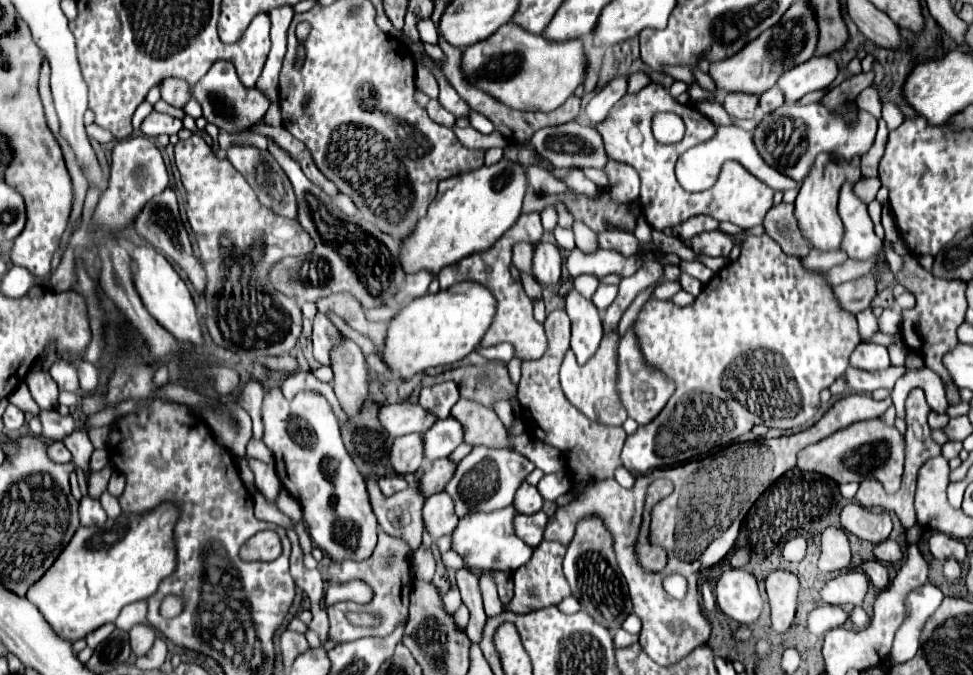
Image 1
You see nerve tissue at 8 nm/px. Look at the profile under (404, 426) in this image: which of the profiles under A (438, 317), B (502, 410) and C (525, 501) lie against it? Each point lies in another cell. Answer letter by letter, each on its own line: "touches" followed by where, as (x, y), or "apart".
A: apart
B: apart
C: apart

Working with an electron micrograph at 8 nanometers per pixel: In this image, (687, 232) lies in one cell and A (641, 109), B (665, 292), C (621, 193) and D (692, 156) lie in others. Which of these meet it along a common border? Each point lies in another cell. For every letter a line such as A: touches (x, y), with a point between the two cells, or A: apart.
A: touches (697, 215)
B: apart
C: apart
D: apart

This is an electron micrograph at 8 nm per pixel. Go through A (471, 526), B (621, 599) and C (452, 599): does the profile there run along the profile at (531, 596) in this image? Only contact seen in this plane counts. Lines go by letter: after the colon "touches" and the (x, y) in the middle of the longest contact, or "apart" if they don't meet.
A: touches (526, 564)
B: touches (563, 571)
C: apart

